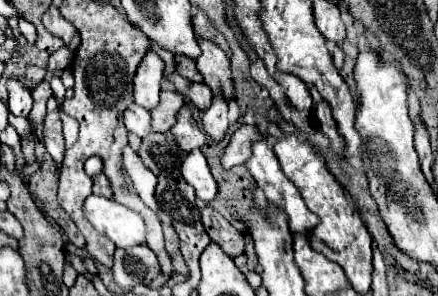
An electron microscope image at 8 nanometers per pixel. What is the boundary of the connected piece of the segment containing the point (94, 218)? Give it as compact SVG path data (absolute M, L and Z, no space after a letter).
M89 195L83 209L91 225L101 235L109 237L117 247L133 247L145 243L145 221L129 207L107 197Z

